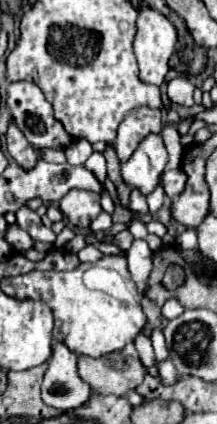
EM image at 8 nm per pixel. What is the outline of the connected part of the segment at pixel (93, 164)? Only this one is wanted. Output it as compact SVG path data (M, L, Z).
M94 152L94 154L84 162L84 166L86 166L88 170L92 170L98 180L102 180L102 176L106 176L106 160L104 160L104 156L102 156L100 152Z

